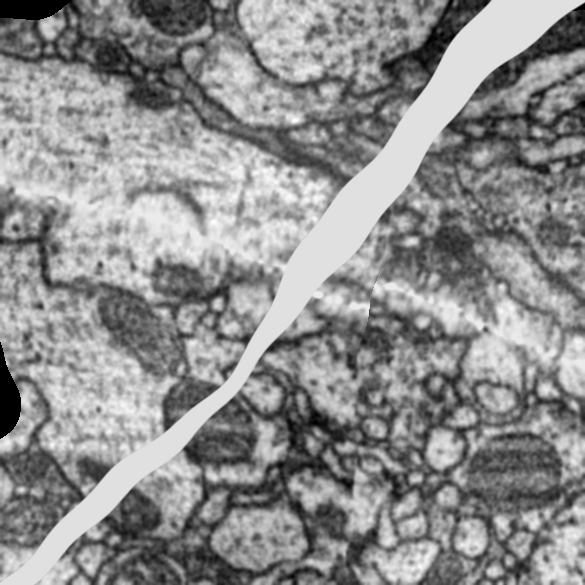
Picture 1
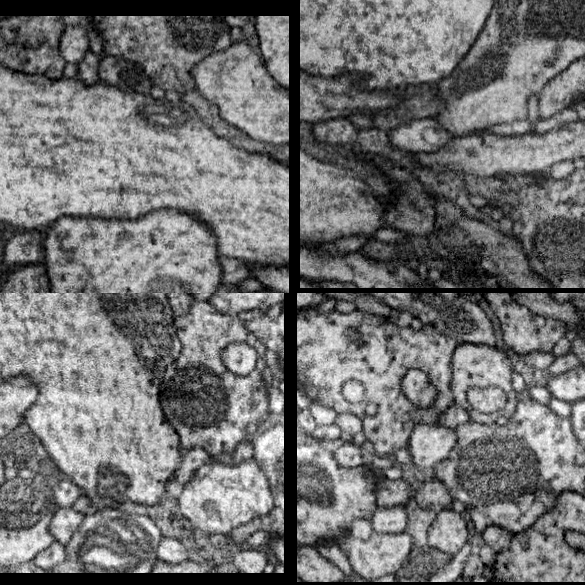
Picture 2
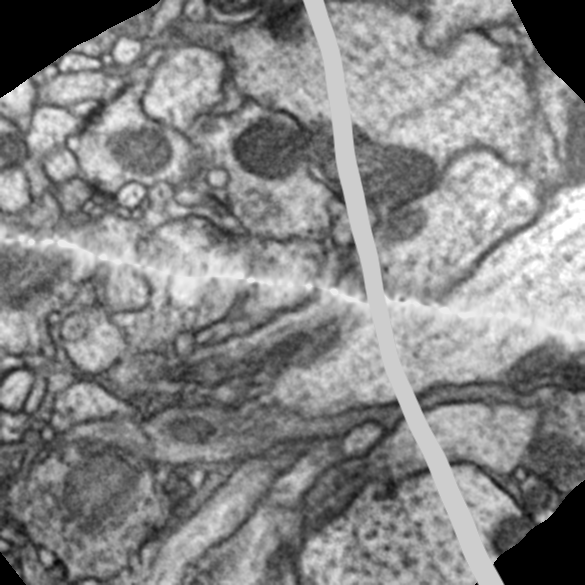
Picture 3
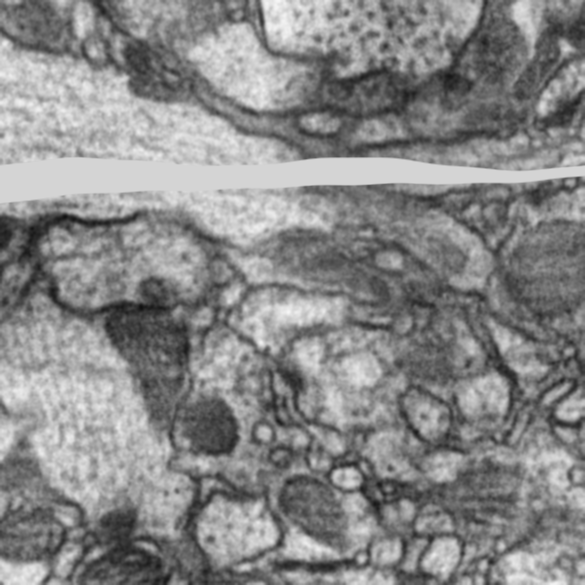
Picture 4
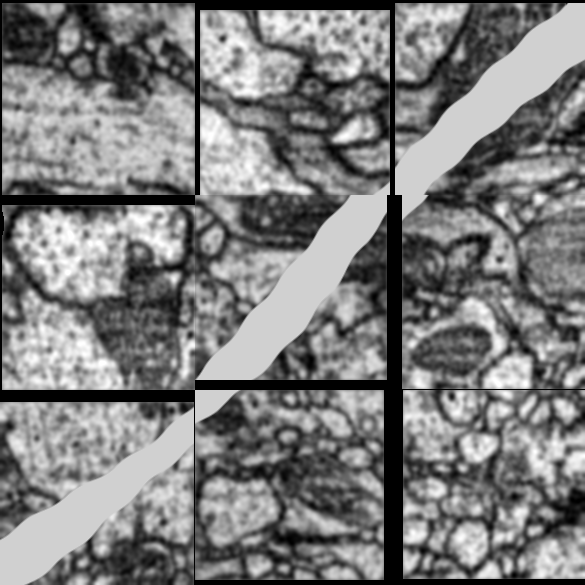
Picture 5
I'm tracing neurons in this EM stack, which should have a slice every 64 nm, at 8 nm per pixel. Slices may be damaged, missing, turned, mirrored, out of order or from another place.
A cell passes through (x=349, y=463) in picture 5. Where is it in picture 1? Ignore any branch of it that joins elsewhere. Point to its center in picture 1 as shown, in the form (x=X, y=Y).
(x=369, y=465)

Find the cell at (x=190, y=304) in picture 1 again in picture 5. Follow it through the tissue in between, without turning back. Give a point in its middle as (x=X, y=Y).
(x=194, y=286)

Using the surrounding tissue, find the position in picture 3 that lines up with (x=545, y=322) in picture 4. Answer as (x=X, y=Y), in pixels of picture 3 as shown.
(x=82, y=441)

